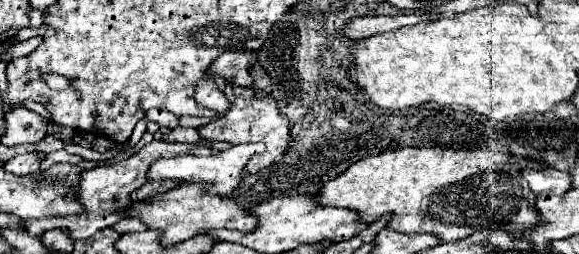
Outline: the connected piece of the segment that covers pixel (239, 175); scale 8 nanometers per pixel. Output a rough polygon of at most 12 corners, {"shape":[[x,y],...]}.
{"shape":[[263,142],[237,144],[211,156],[163,158],[149,180],[209,184],[231,194]]}

